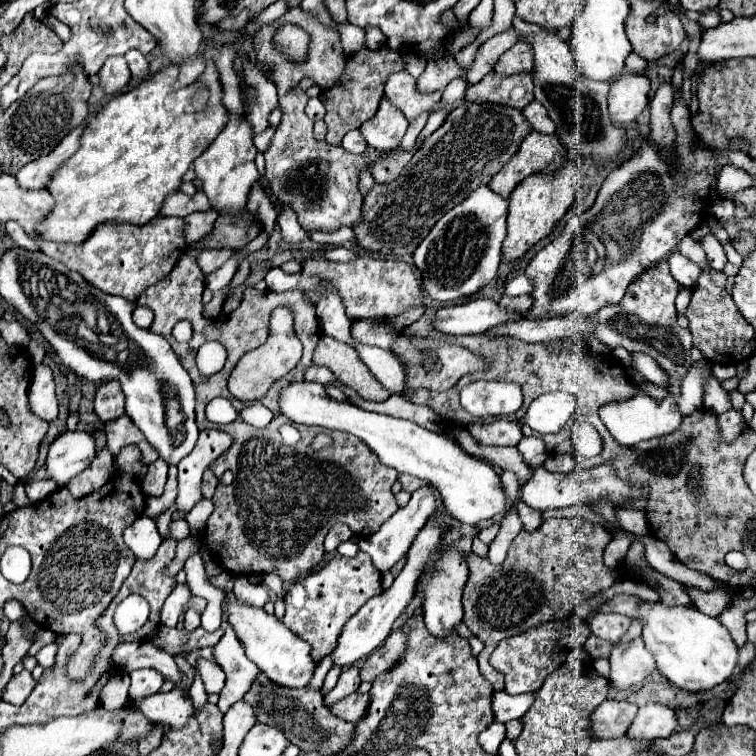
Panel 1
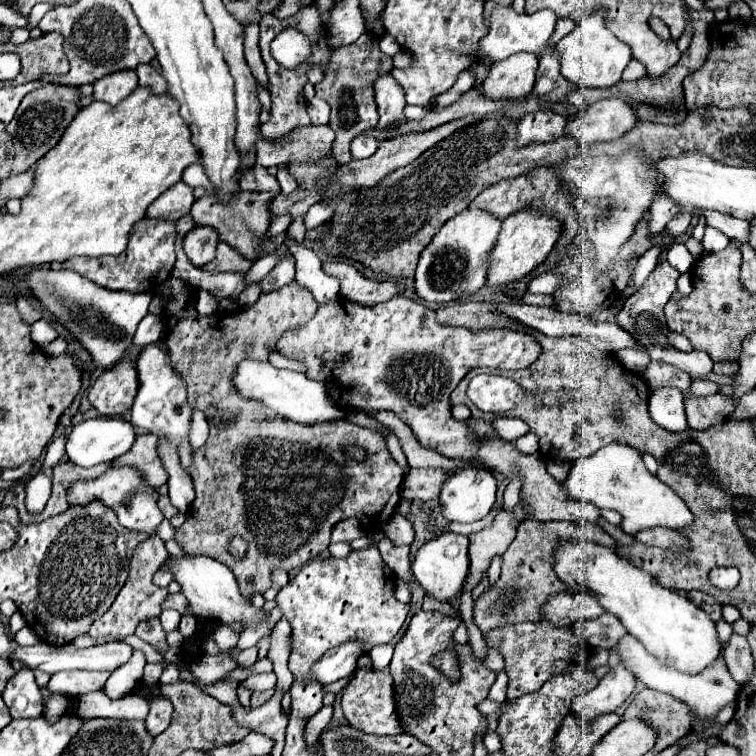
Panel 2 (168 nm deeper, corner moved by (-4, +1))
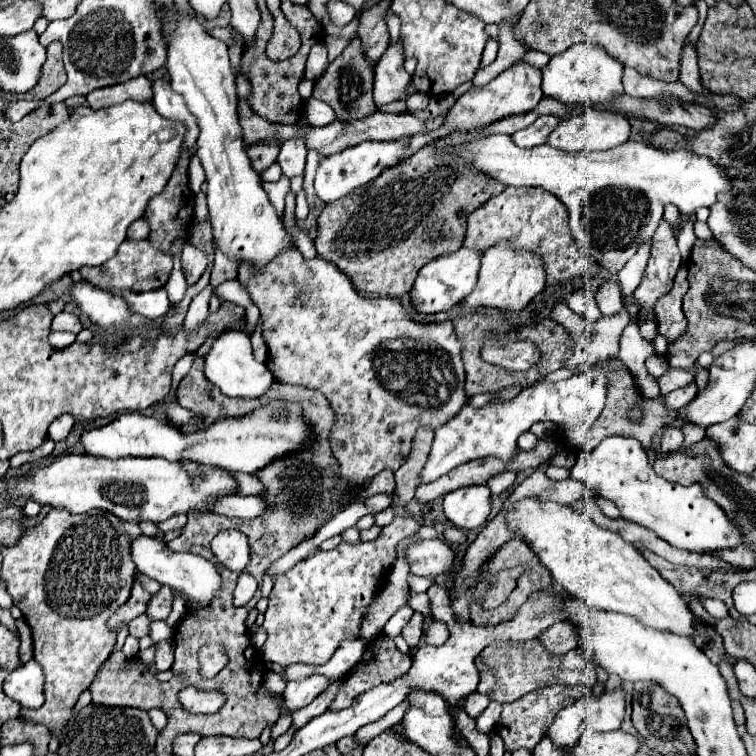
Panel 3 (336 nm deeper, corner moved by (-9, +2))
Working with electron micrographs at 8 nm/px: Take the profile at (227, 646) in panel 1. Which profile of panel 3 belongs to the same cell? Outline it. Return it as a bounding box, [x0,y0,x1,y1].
[266,672,286,694]

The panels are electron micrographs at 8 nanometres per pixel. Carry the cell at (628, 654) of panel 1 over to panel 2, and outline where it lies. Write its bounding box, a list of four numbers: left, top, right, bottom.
[573,661,637,723]

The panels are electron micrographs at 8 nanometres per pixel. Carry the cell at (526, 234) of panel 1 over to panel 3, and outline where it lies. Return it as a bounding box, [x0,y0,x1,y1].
[462,244,544,312]

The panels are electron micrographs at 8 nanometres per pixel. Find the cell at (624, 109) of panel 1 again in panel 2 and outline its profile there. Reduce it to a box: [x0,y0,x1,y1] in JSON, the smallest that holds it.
[567,97,637,145]

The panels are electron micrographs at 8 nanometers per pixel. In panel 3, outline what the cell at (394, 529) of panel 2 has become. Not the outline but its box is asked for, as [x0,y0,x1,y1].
[260,516,420,666]

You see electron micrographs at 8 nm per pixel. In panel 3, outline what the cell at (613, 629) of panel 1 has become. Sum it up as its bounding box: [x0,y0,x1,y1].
[538,622,578,654]

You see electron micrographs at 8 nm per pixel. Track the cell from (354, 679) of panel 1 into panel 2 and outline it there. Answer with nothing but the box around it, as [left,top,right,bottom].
[305,705,333,751]

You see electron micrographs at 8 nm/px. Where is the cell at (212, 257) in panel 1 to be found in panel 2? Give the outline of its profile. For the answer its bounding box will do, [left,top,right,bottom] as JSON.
[203,241,251,273]

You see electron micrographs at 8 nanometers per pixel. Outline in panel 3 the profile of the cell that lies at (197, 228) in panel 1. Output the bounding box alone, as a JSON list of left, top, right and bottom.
[182,242,206,284]

